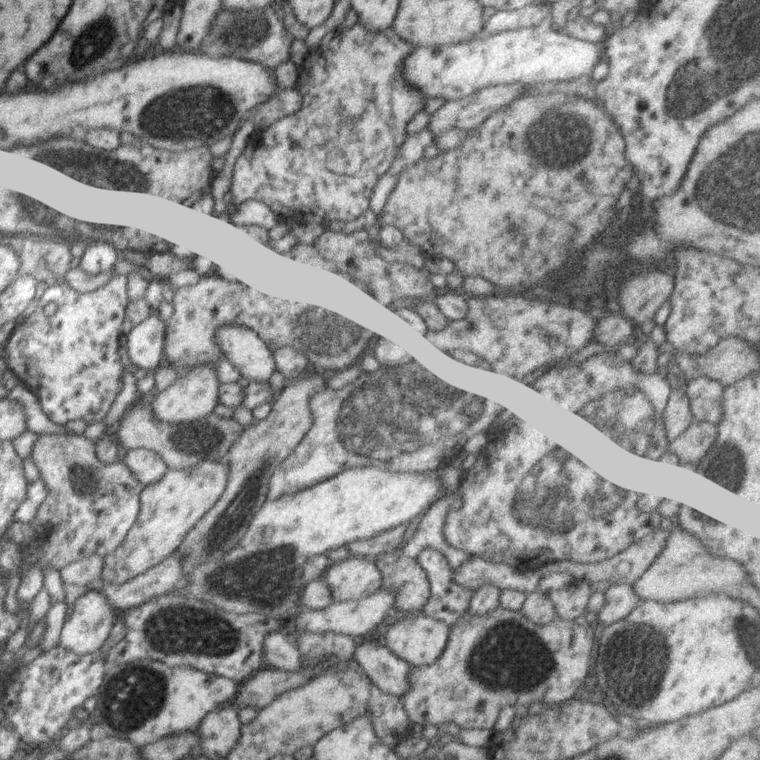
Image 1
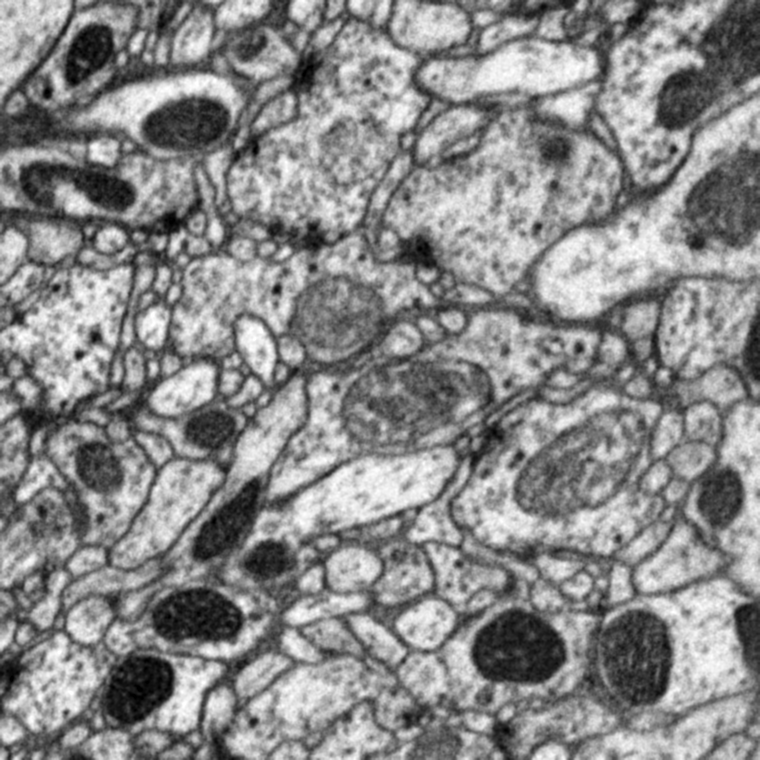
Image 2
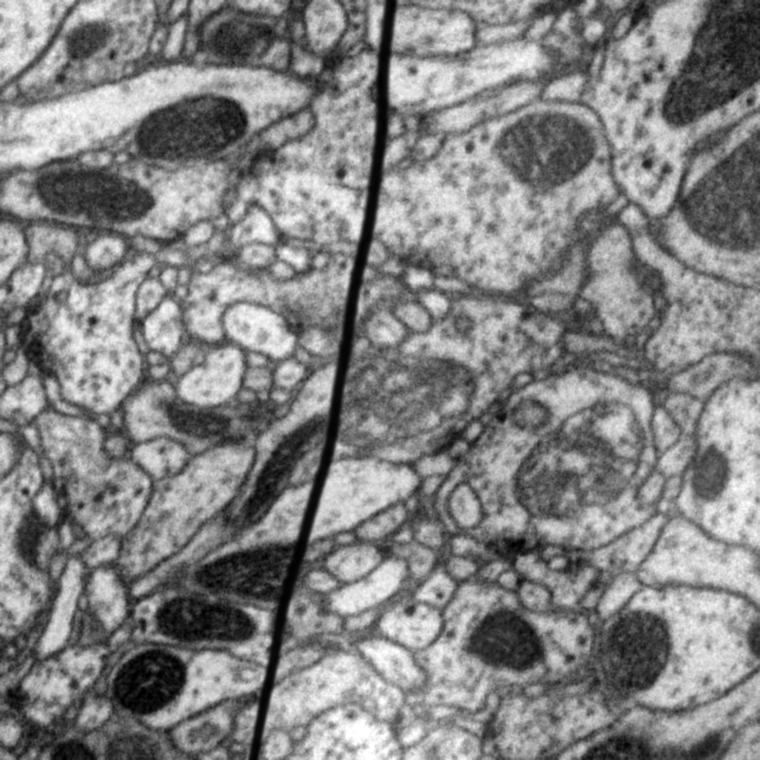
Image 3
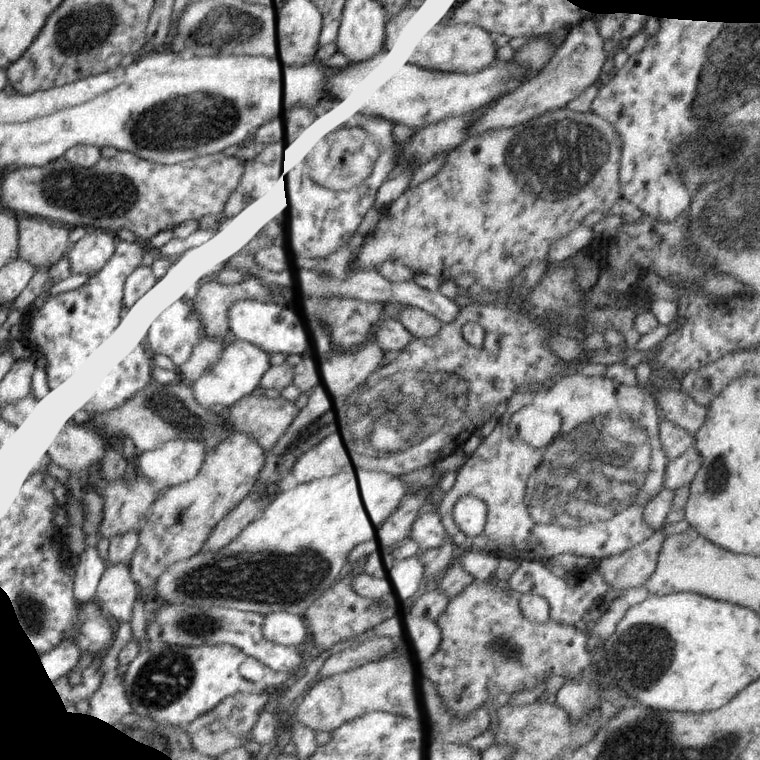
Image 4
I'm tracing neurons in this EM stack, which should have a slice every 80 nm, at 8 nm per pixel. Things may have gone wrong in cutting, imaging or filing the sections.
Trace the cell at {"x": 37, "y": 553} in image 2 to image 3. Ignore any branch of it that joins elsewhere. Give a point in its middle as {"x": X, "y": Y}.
{"x": 107, "y": 496}

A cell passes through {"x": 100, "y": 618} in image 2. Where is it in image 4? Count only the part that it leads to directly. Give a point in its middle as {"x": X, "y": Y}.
{"x": 117, "y": 592}

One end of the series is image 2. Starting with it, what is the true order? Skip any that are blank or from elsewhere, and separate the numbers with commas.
2, 1, 3, 4

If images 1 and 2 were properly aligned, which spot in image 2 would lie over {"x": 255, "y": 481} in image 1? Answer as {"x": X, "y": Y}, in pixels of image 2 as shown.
{"x": 259, "y": 472}

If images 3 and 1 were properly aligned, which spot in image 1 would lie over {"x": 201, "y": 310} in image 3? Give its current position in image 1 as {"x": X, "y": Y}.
{"x": 184, "y": 325}

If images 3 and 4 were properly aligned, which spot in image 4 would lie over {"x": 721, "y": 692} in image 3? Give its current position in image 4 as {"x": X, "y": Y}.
{"x": 727, "y": 700}

